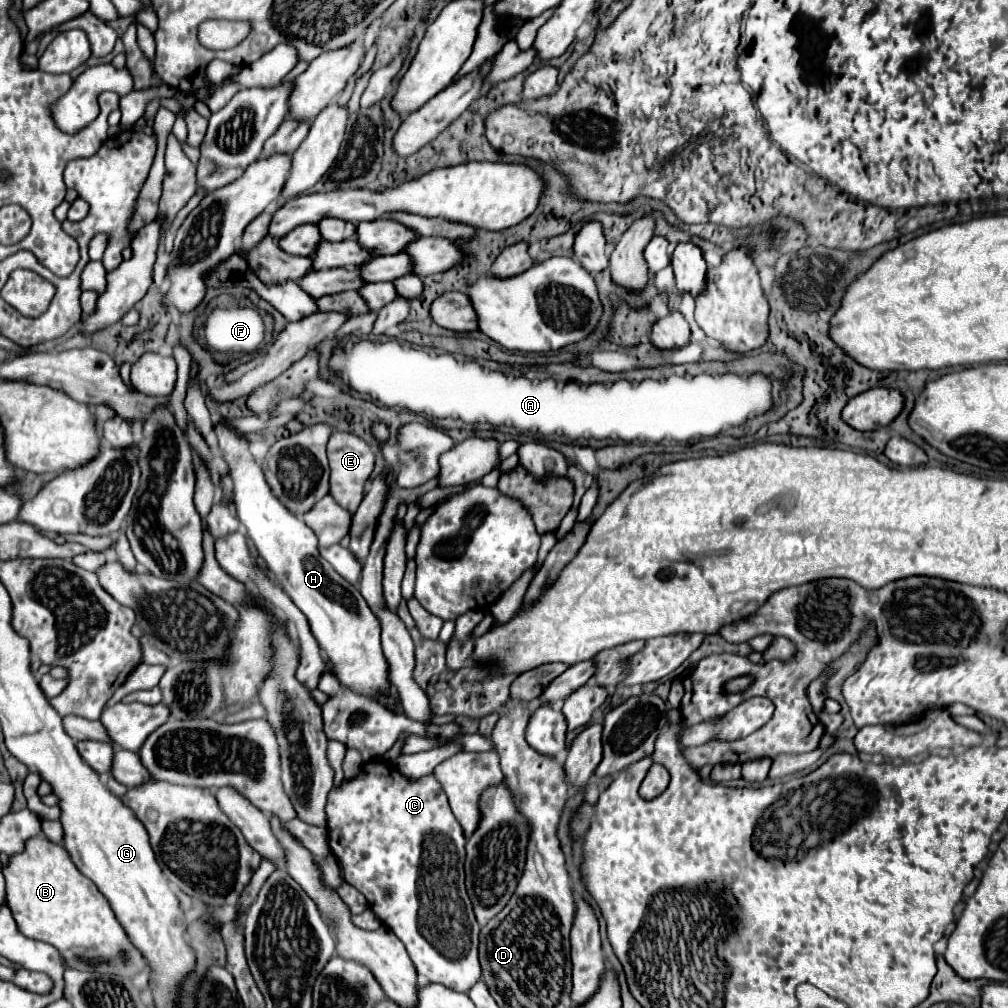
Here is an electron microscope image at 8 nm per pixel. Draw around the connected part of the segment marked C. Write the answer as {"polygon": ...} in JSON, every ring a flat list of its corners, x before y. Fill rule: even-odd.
{"polygon":[[370,760,364,764,364,768,360,770,360,774,356,778,344,778,342,784,334,786,328,794,328,804,326,804,326,822,328,822,328,836,330,836,330,850,332,854,340,860,340,866,344,868,344,880,354,886,358,892,362,892,372,908,372,912,380,918,380,922,386,928,392,928,392,932,398,936,400,942,404,942,404,948,416,968,416,972,424,978,428,978,430,982,438,982,444,984,446,988,452,988,456,992,468,992,474,982,480,978,480,962,478,962,478,932,480,926,474,918,474,910,472,910,472,902,468,898,466,886,464,886,464,846,466,846,466,838,464,832,458,824,458,820,452,816,452,810,448,808,448,798,444,796,444,790,440,788,440,784,436,784,436,776,422,776,422,778,408,778,404,774,400,774,396,770,396,766,390,760]]}

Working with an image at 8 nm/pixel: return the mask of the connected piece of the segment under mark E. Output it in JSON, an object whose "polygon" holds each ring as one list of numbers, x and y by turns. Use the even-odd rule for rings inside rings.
{"polygon":[[334,432,328,440,328,462,330,462,330,494,336,498,336,502,350,512,356,512,358,504,362,502,366,480,374,468,374,450,356,434,350,432]]}

